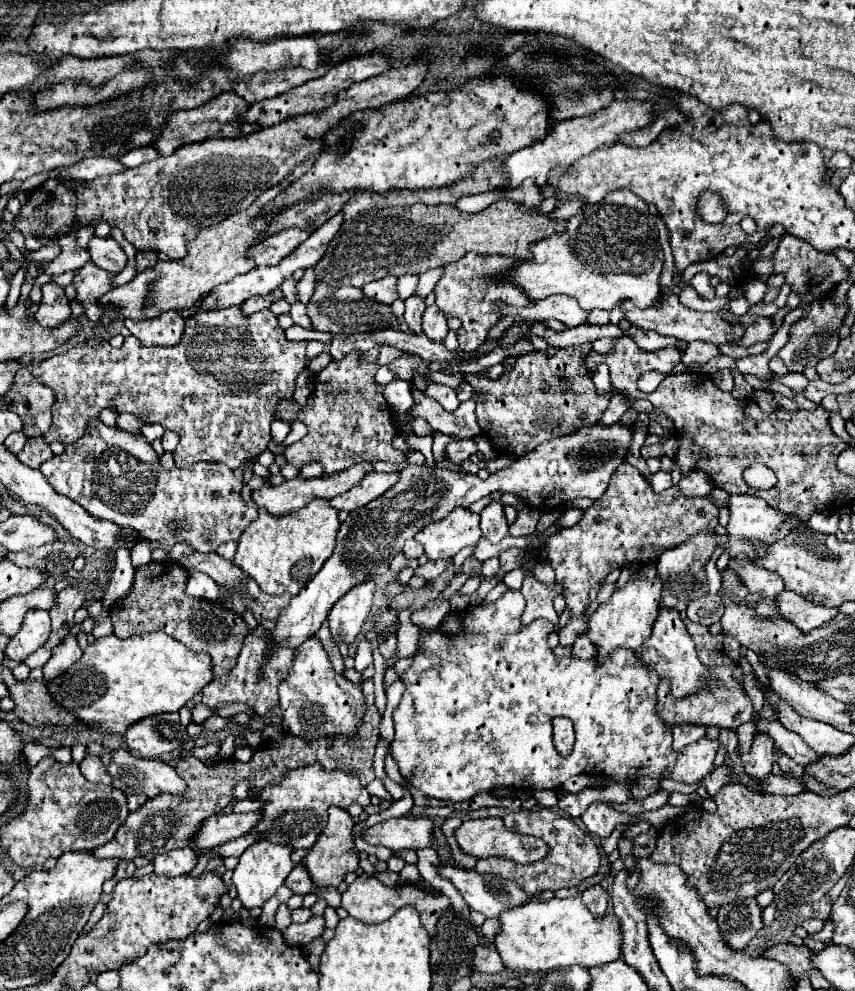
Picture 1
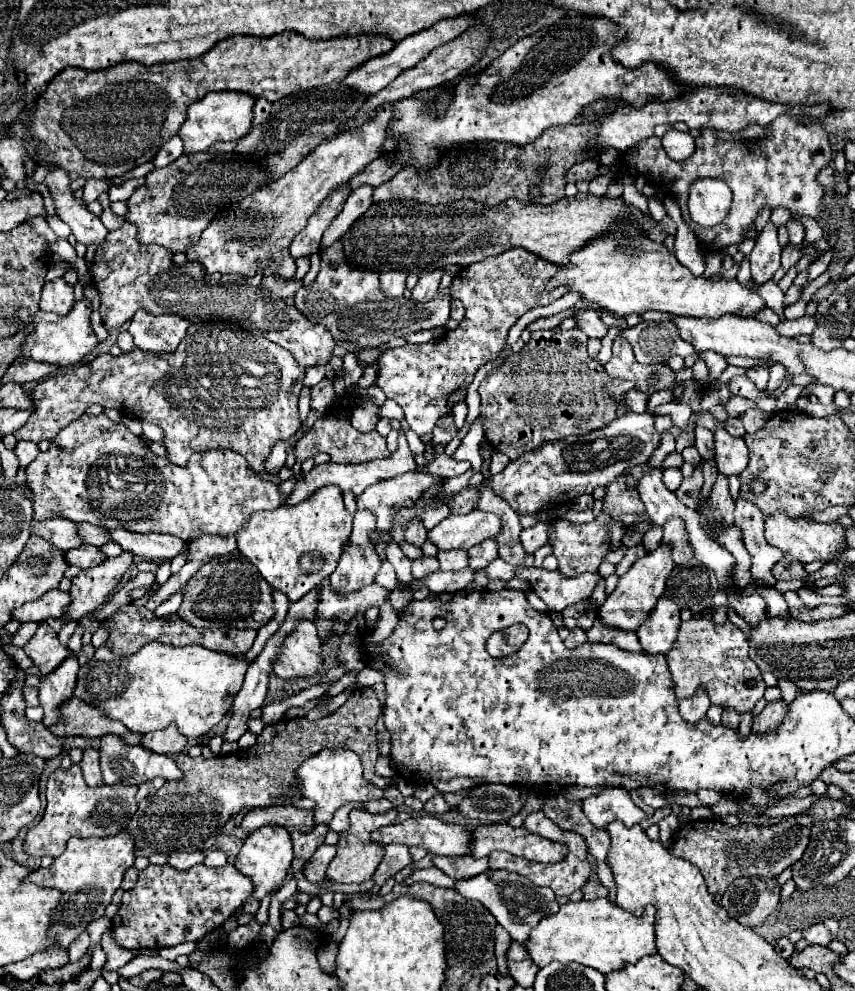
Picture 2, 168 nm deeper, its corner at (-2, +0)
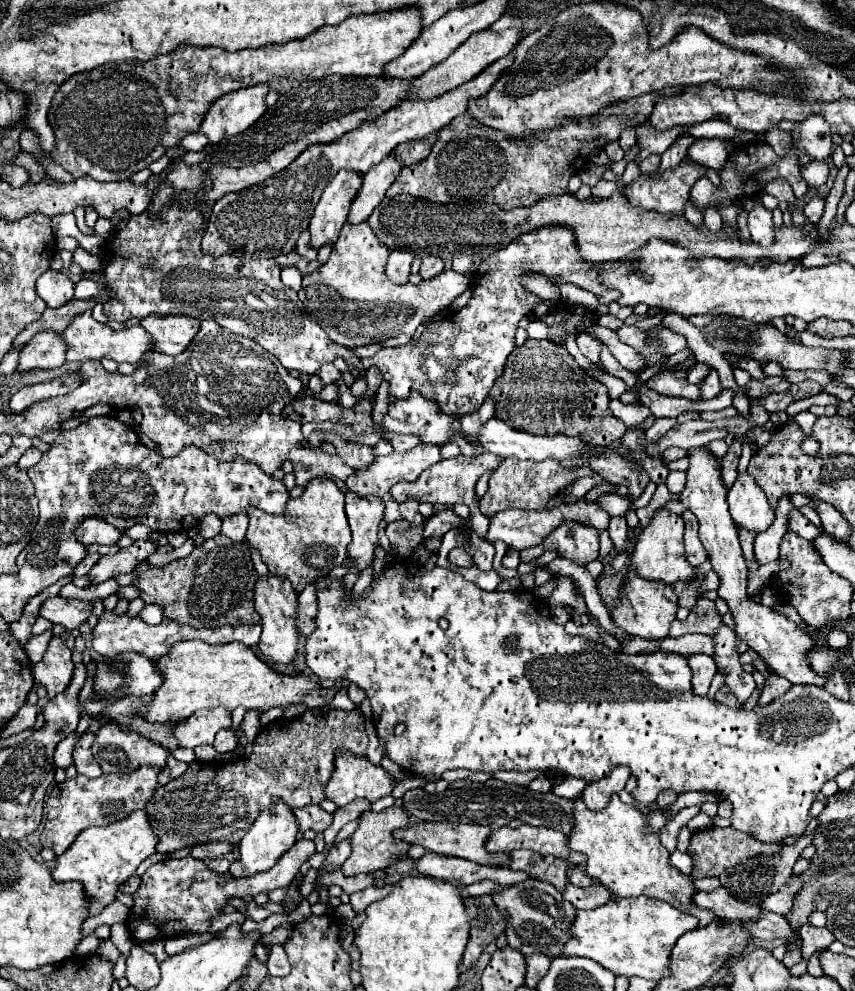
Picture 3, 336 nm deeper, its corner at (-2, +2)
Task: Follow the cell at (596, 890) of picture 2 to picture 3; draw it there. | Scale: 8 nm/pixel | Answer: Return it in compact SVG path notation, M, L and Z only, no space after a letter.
M572 867L570 869L570 873L568 873L568 879L570 879L570 883L572 885L576 885L576 887L582 887L582 889L586 889L586 887L590 887L594 881L592 881L592 877L588 877L580 867Z

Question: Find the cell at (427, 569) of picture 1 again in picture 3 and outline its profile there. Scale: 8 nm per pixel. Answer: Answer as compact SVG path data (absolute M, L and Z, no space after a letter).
M462 547L452 549L452 551L448 553L448 561L450 561L452 565L458 565L458 567L470 567L470 565L472 565L470 555L468 555L468 553L466 553Z

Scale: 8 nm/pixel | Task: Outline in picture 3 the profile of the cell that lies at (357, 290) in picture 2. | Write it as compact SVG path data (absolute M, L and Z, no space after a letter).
M346 223L332 247L328 261L302 279L298 297L306 313L316 321L332 341L344 347L382 343L398 335L412 335L426 319L450 307L450 303L468 289L470 279L452 269L440 277L420 281L418 285L396 285L386 277L390 249L376 239L368 223Z

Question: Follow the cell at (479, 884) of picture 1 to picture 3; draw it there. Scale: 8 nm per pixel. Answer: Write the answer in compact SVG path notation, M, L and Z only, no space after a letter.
M526 879L516 885L508 885L490 893L496 907L504 913L504 919L512 923L506 929L508 945L524 955L546 953L548 957L558 957L562 943L568 939L568 927L574 921L576 909L550 885L538 879Z

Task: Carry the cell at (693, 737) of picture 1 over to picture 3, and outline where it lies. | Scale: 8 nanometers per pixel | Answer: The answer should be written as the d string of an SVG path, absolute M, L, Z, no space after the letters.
M690 655L688 665L692 669L692 691L696 695L706 695L712 683L712 677L716 675L714 659L708 655Z

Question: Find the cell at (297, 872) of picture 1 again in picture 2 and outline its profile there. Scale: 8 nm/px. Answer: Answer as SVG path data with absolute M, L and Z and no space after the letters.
M320 845L316 849L316 853L312 855L312 859L304 865L304 875L310 883L320 883L326 879L326 869L330 859L336 855L336 849L332 845Z

